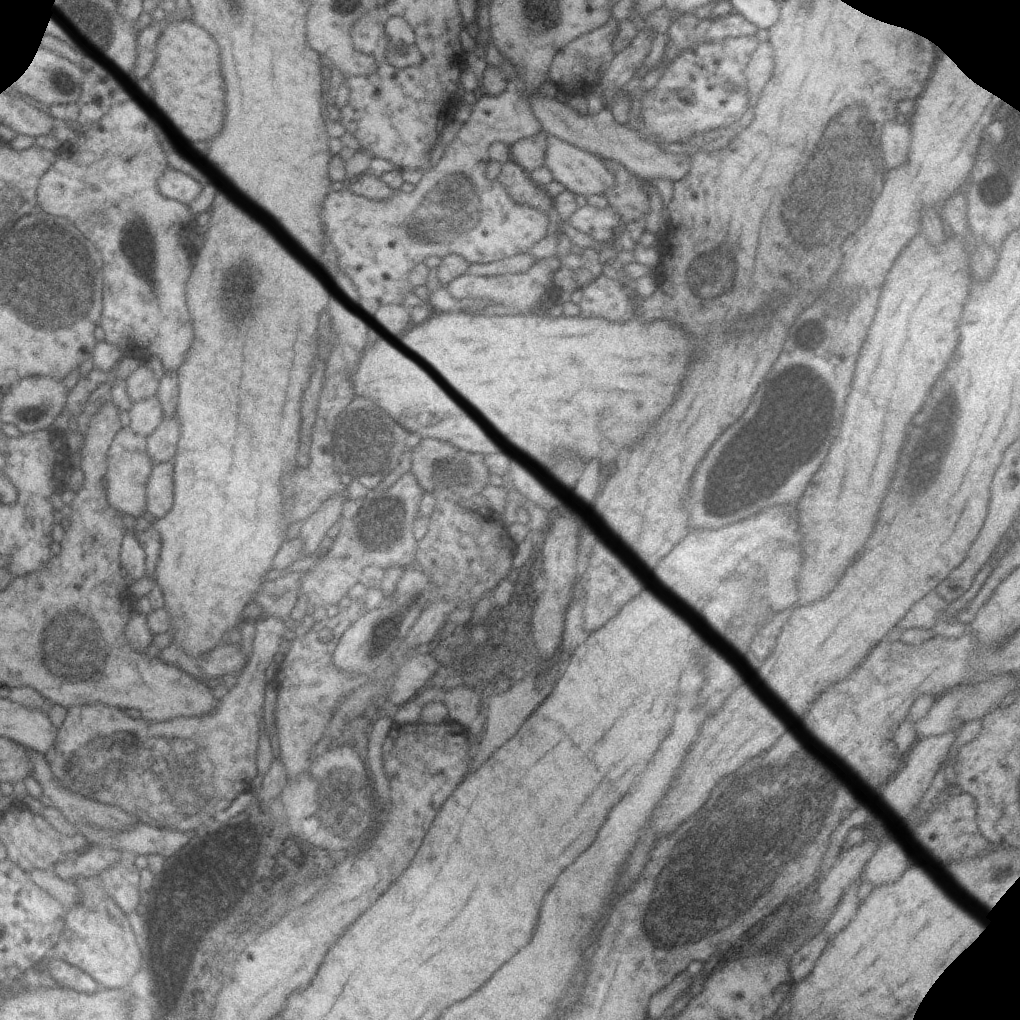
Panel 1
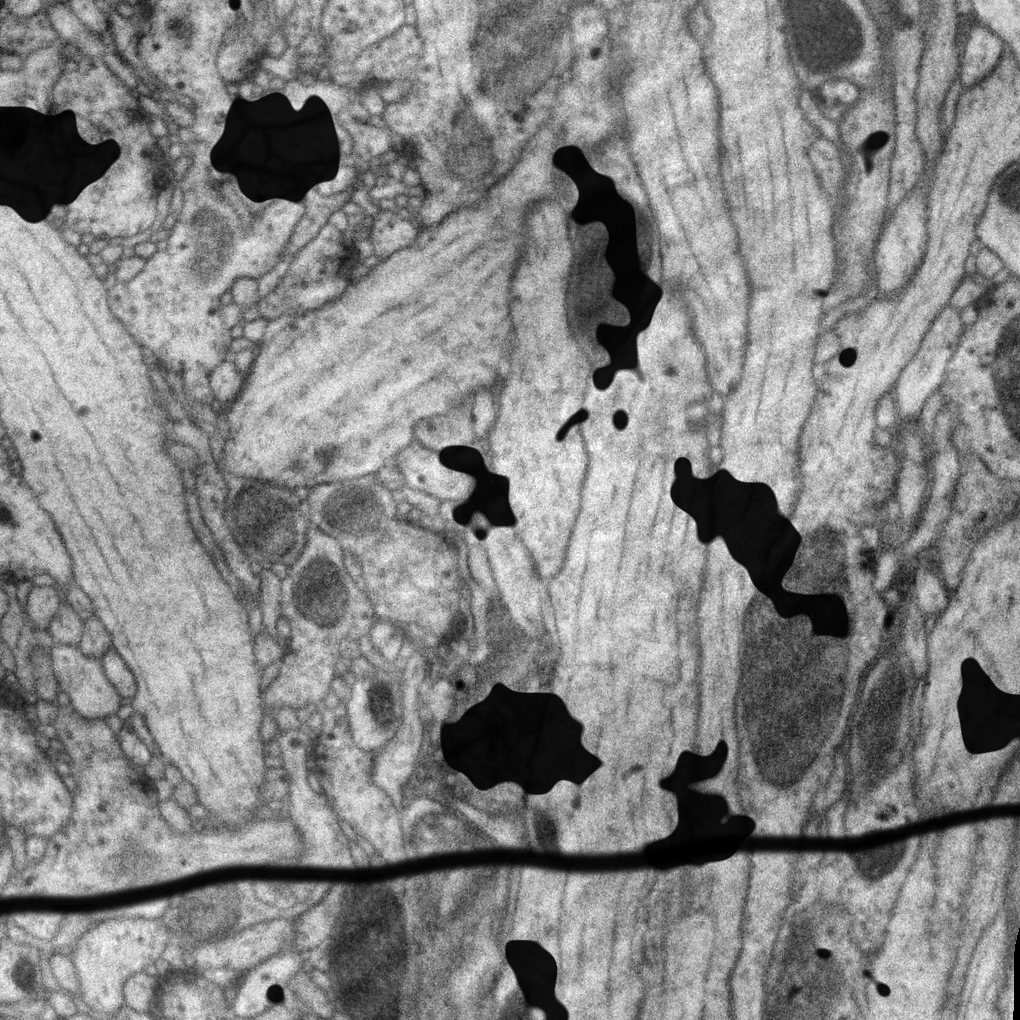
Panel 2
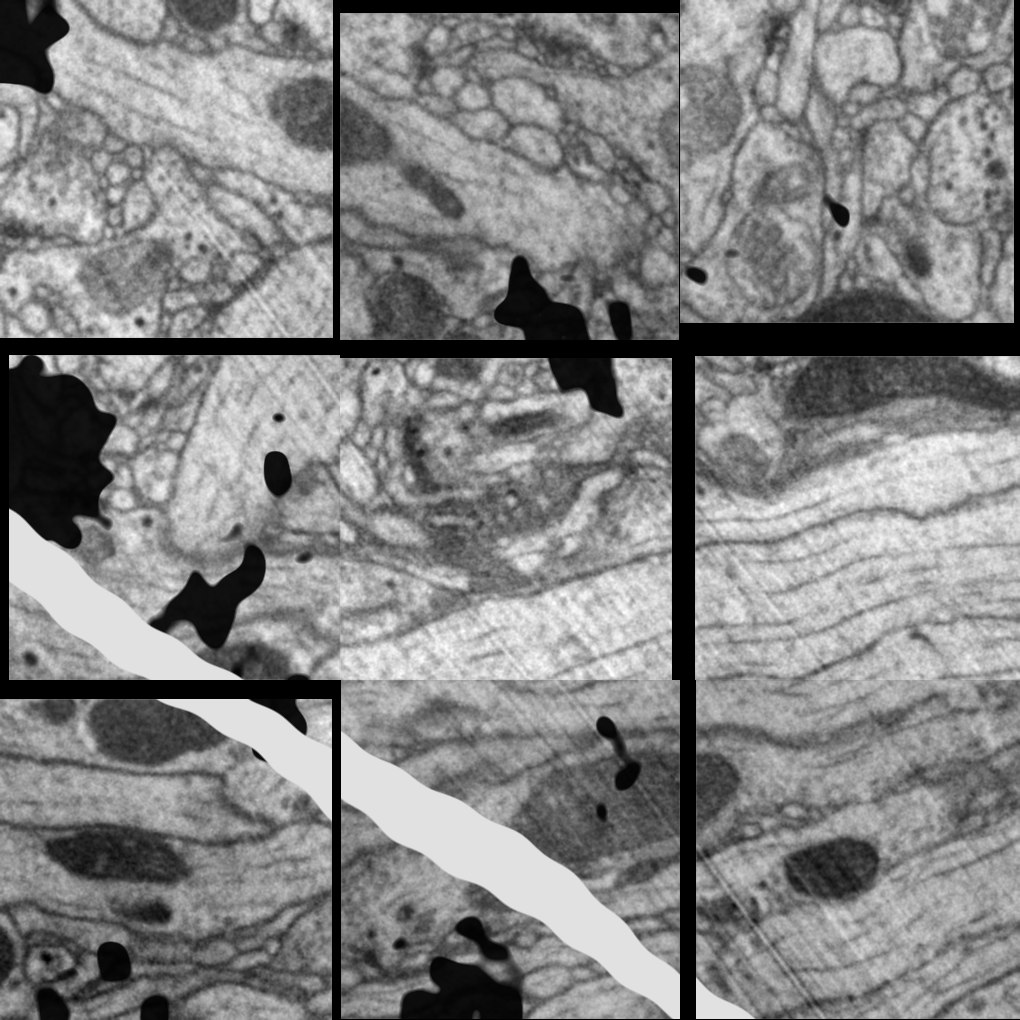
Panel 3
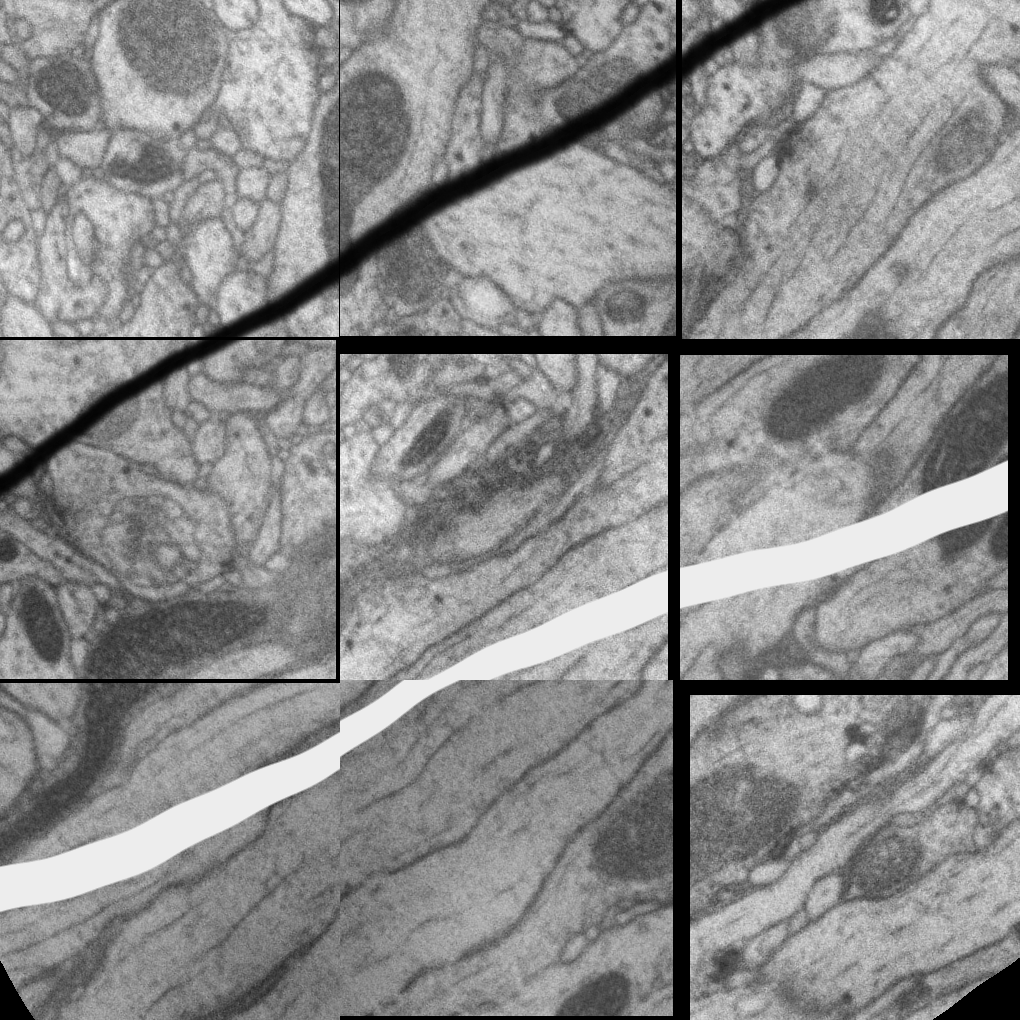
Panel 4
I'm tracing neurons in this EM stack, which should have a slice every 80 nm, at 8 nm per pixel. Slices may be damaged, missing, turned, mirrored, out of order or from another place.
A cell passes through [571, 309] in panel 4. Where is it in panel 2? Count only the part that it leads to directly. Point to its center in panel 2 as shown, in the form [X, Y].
[424, 471]

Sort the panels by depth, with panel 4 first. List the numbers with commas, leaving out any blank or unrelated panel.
4, 3, 1, 2

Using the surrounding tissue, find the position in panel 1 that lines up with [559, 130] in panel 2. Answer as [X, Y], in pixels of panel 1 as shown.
[808, 296]

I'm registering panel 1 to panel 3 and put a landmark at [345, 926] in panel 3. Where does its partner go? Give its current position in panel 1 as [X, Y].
[876, 703]

